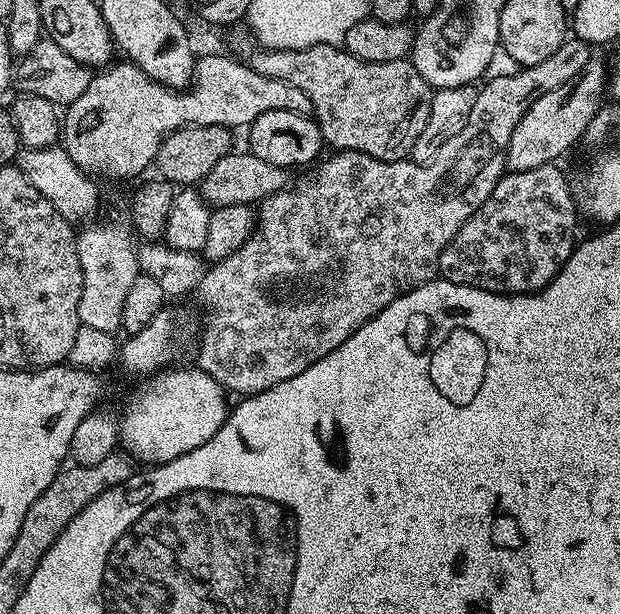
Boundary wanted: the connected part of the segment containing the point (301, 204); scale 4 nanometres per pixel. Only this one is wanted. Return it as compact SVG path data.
M568 38L563 41L561 46L557 46L557 50L553 50L553 54L549 54L549 58L545 58L545 62L541 62L537 66L520 67L515 70L519 72L511 72L508 76L493 77L494 75L492 75L482 85L484 88L480 87L476 91L473 110L469 113L469 122L465 126L465 130L461 130L461 134L453 134L453 138L449 138L449 142L445 142L445 146L441 146L441 150L437 150L437 154L428 164L416 164L410 158L378 160L369 154L339 150L331 154L335 156L329 157L327 161L324 159L318 165L320 168L315 180L303 180L296 188L294 186L282 188L277 194L262 201L257 208L255 232L247 239L245 246L241 246L241 250L229 254L229 258L212 263L204 271L199 283L197 297L199 296L204 310L207 311L207 325L204 328L202 325L201 339L197 344L199 369L213 377L228 393L240 392L238 395L243 398L256 396L259 392L277 386L277 382L285 382L285 378L293 378L297 374L309 370L309 366L313 366L313 362L325 358L333 350L337 350L337 346L341 346L341 342L345 342L345 338L349 338L362 324L372 320L382 308L389 306L389 302L393 302L398 296L402 296L404 292L412 288L436 279L439 259L445 246L449 246L449 242L457 234L457 230L461 230L464 222L491 197L497 182L505 175L507 147L511 144L513 130L517 126L517 122L521 122L525 110L529 110L529 106L534 100L541 98L541 94L549 94L549 90L557 90L557 86L565 86L565 82L569 82L569 78L579 74L592 58L592 45L583 40Z

